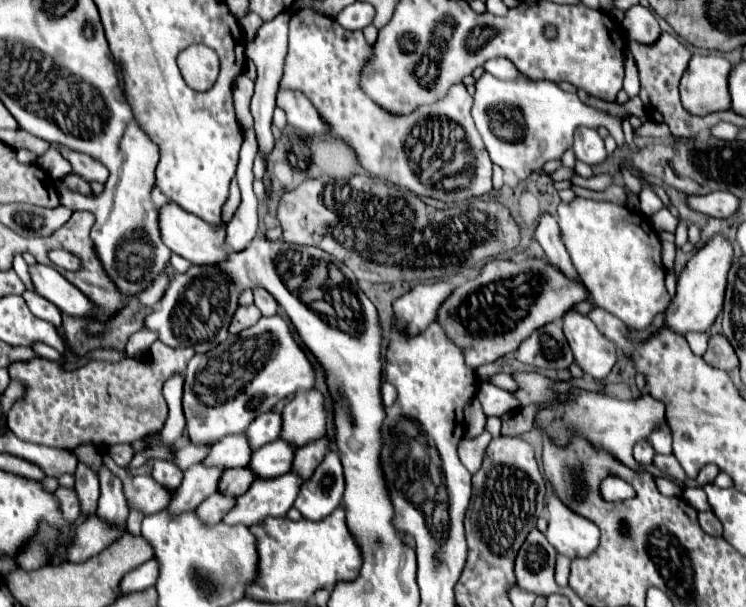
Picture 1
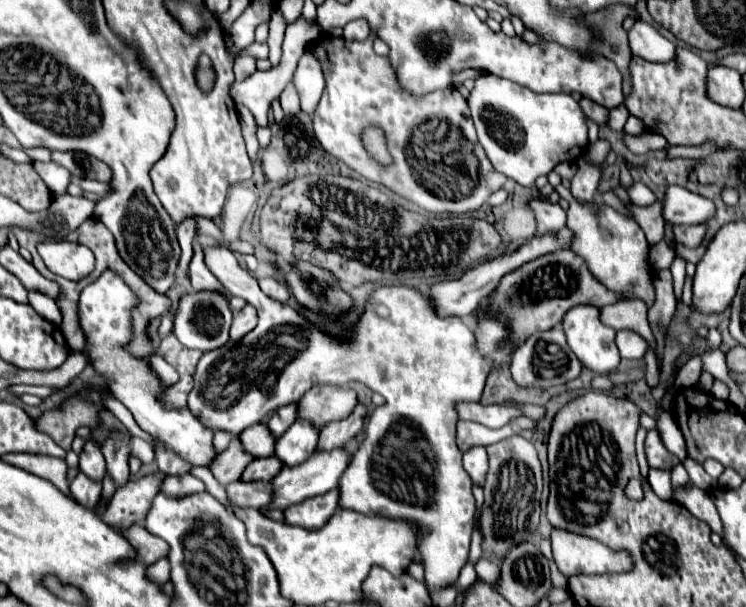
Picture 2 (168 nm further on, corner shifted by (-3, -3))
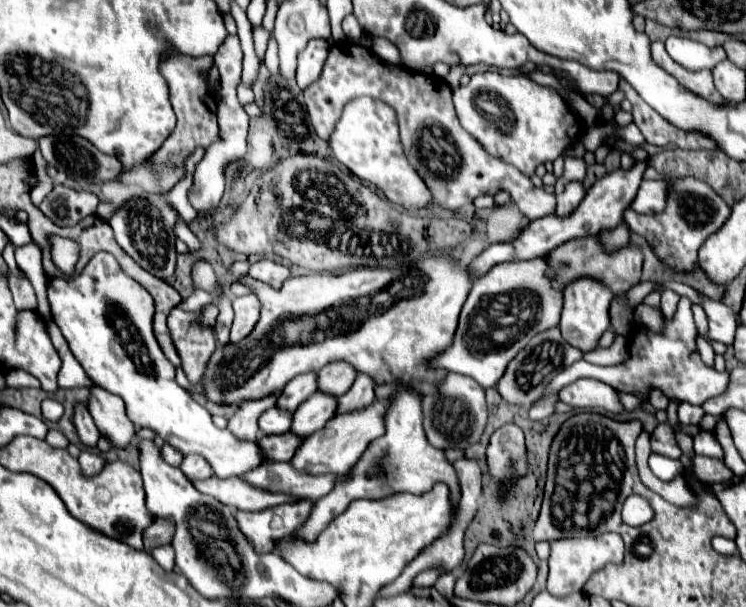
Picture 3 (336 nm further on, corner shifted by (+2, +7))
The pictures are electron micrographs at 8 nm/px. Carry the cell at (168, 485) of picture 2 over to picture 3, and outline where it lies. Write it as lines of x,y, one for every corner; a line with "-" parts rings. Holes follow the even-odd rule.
184,457
180,469
186,473
186,477
190,477
190,481
202,481
212,477
212,469
206,461
202,461
202,457

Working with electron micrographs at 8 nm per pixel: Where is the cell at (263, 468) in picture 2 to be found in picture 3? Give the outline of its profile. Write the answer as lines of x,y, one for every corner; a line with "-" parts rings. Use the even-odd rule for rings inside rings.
292,433
270,435
270,437
258,439
258,447
266,461
290,461
290,457
298,449
298,445
300,445
300,441

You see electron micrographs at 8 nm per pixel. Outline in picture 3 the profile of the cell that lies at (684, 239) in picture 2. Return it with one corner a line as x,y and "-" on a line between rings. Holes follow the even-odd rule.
668,179
674,189
670,195
670,205
666,207
664,213
660,215
640,215
632,209
626,209
624,221
630,225
630,229
652,245
656,255
664,259
670,267
676,271
686,271
692,269
696,263
696,253
700,245
706,241
708,235
712,235
730,215
730,207
716,195
706,183
698,179

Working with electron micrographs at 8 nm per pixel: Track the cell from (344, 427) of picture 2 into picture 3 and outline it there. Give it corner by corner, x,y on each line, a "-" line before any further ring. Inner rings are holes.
358,375
354,385
348,389
348,393
338,397
338,407
336,415
340,413
350,413
368,407
374,401
374,381
366,375

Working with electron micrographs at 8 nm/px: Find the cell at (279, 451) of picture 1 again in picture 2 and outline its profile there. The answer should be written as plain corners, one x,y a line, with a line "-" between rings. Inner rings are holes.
297,419
293,427
277,439
275,455
283,461
283,465
299,465
313,455
317,441
319,429
307,419

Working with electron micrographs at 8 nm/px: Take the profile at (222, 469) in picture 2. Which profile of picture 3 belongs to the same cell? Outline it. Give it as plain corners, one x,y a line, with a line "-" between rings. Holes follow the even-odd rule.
266,397
262,401
246,401
228,421
228,431
240,441
256,441
258,439
258,419
266,409
274,407
274,397

